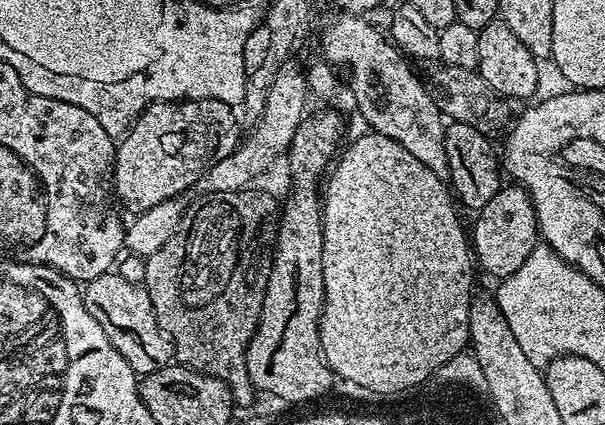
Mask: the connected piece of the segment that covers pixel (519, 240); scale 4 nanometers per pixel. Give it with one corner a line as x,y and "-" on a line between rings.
506,183
492,200
477,210
472,229
472,253
476,258
479,270
491,273
495,279
503,279
523,266
525,259
538,244
538,220
532,199
526,194
525,189
518,183

